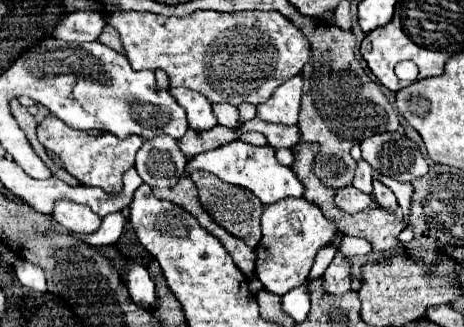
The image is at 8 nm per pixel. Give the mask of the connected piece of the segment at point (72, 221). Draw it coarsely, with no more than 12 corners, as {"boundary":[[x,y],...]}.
{"boundary":[[57,201],[51,215],[73,233],[101,225],[89,207]]}

